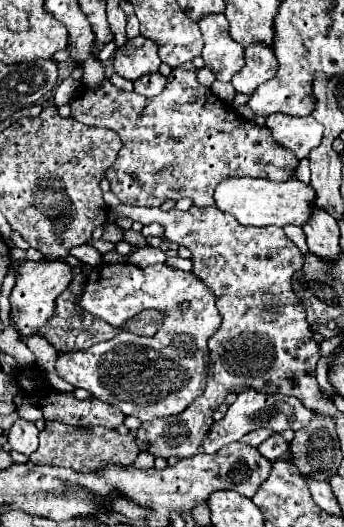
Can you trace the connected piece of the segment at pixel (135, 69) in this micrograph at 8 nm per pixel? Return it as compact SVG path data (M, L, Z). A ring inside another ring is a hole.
M144 36L128 40L122 48L114 52L114 70L132 82L146 74L158 72L158 66L158 46L154 40Z

